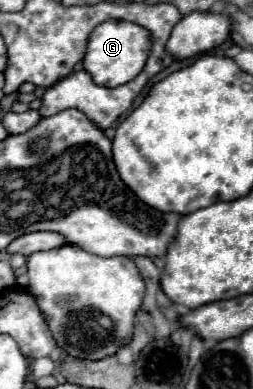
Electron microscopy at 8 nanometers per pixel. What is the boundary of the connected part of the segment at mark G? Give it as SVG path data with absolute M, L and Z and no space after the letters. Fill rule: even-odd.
M107 20L101 22L87 40L87 50L83 56L83 68L91 74L93 82L99 86L115 88L133 80L145 66L149 56L149 32L133 22Z

